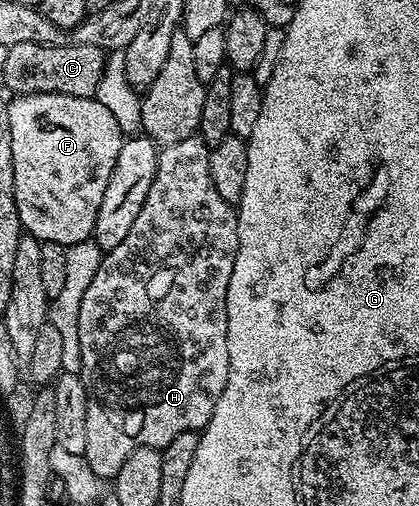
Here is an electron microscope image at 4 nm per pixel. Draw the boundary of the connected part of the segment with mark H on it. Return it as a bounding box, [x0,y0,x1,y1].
[78,134,240,478]

